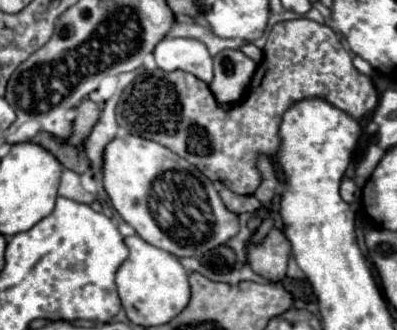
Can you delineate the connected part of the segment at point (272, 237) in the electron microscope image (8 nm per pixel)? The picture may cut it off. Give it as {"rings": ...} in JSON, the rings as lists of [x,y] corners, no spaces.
{"rings":[[[270,229],[270,233],[258,241],[248,241],[246,245],[246,257],[248,265],[254,273],[264,277],[270,283],[280,283],[288,269],[288,257],[290,257],[290,241],[280,229]]]}

